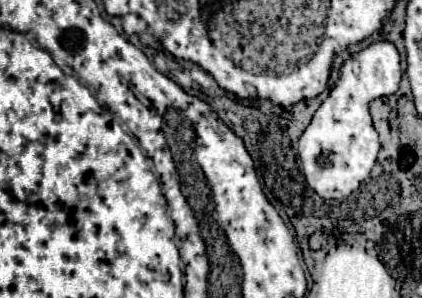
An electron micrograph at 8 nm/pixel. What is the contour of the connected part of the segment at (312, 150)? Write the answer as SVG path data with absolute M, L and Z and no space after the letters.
M374 42L342 64L342 76L336 88L332 88L330 96L314 112L298 144L304 178L318 196L346 198L370 176L378 158L380 140L368 112L368 102L384 94L394 94L400 88L400 78L400 56L390 42Z

